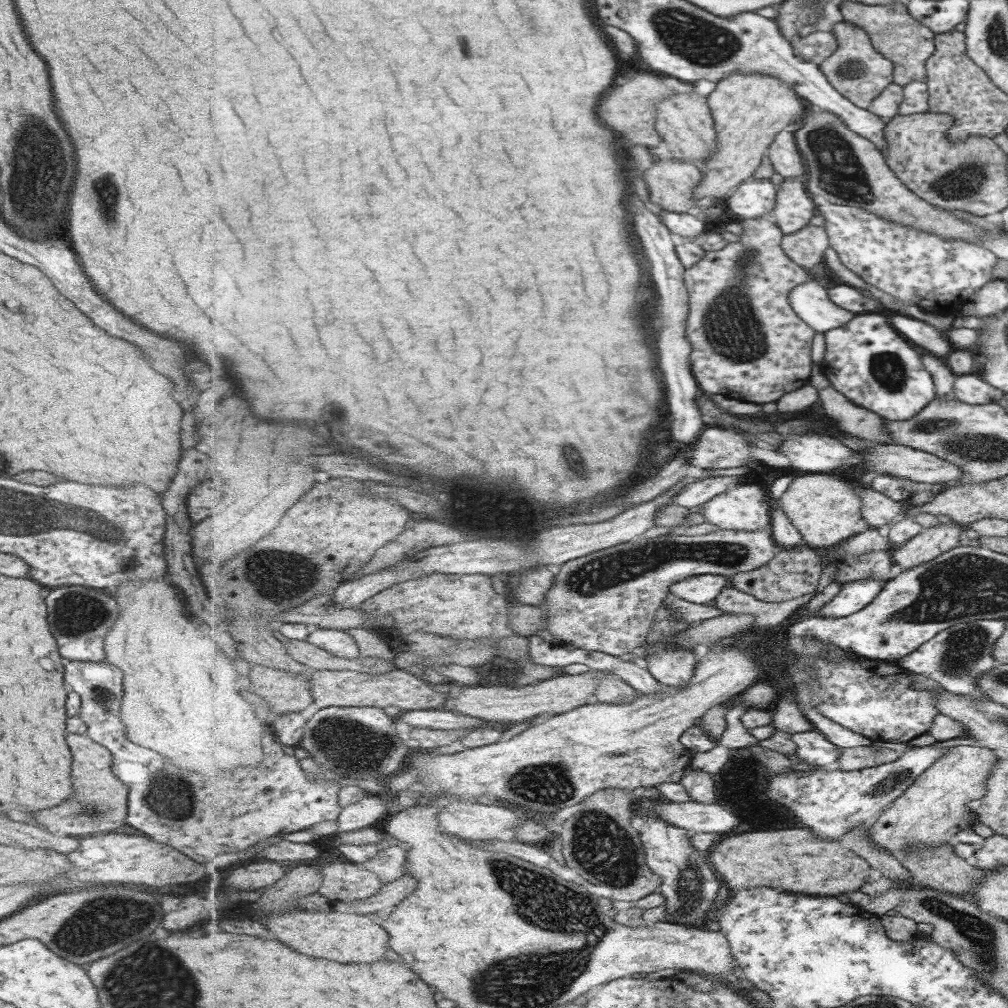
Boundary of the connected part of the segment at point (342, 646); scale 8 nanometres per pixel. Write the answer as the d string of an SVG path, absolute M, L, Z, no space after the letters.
M315 628L312 629L312 634L306 640L341 658L362 656L360 646L357 646L355 638L341 629Z

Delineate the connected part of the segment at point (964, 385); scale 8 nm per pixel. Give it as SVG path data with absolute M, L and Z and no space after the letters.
M963 373L962 375L955 374L954 378L953 395L954 399L959 400L959 402L970 405L984 405L996 403L1004 396L997 388L983 382L980 377Z

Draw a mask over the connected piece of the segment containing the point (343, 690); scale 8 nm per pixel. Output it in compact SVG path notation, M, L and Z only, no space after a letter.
M396 668L389 674L370 674L359 671L343 672L329 669L313 670L309 681L314 691L315 704L320 708L328 706L374 706L387 708L397 706L401 713L405 710L441 709L451 697L453 690L431 685L425 680L410 674L408 670Z

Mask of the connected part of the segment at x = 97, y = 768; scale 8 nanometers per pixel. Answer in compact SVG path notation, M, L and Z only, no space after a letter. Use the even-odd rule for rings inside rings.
M67 734L65 740L73 756L73 766L71 766L73 798L63 802L61 806L35 812L35 822L47 826L47 830L52 834L75 838L96 835L99 832L111 832L123 826L126 823L125 798L128 795L128 786L112 773L112 754L104 746L97 746L95 742L91 742L91 739L83 738L83 734L81 736ZM53 820L55 820L55 830L53 830Z

